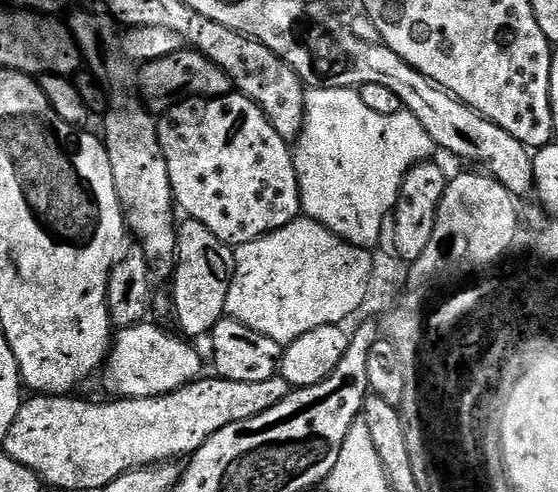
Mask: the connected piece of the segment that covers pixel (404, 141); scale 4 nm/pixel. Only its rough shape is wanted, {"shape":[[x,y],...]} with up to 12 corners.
{"shape":[[306,91],[302,213],[373,250],[436,153],[409,111]]}

